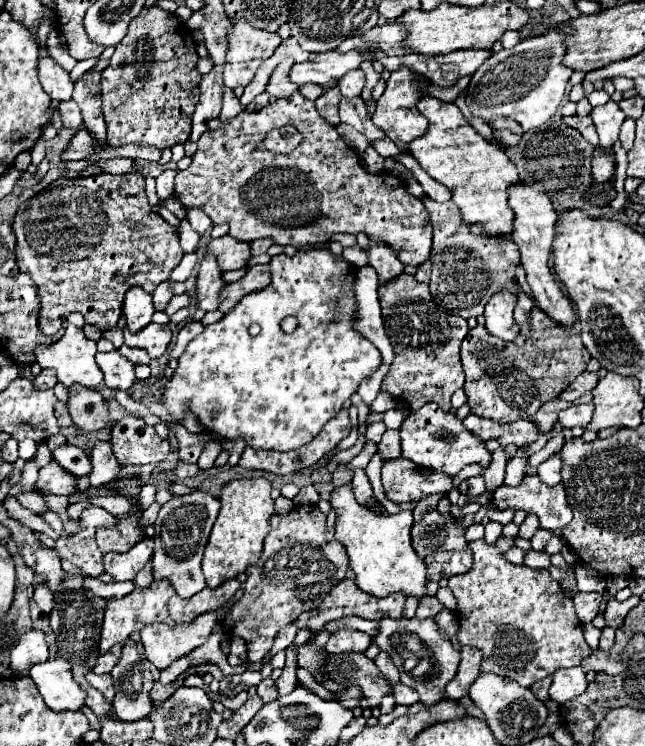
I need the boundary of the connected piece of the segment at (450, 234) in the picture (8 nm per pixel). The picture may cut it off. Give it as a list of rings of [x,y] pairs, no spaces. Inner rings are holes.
[[[424,198],[424,206],[434,226],[430,290],[434,300],[444,310],[462,318],[480,316],[484,314],[484,306],[496,292],[504,288],[516,292],[516,266],[520,264],[520,254],[518,246],[510,238],[488,238],[484,234],[472,234],[460,218],[460,210],[452,200],[438,204],[430,198]]]

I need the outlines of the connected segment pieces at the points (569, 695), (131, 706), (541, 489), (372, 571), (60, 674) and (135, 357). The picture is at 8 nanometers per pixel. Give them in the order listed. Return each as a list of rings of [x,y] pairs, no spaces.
[[[568,668],[568,670],[556,670],[554,682],[550,686],[550,698],[556,700],[558,704],[564,704],[576,696],[580,696],[588,688],[586,672],[578,668]]]
[[[132,638],[124,642],[124,654],[110,674],[116,686],[116,696],[112,702],[116,716],[122,722],[136,722],[148,718],[154,708],[154,702],[150,698],[154,676],[144,666],[144,660]]]
[[[524,478],[522,484],[516,487],[510,487],[501,485],[500,488],[494,490],[494,498],[492,498],[492,504],[498,506],[500,510],[504,508],[512,508],[512,510],[524,510],[524,512],[534,512],[538,518],[540,518],[540,528],[546,528],[546,530],[562,530],[564,526],[570,524],[572,520],[572,510],[566,502],[566,492],[564,492],[564,486],[558,484],[558,486],[548,486],[544,484],[540,478]]]
[[[340,486],[332,492],[330,498],[334,510],[336,510],[336,538],[346,546],[348,558],[350,558],[350,568],[356,574],[356,584],[360,590],[376,596],[376,598],[386,598],[394,592],[402,592],[404,596],[416,596],[418,600],[422,600],[426,594],[426,564],[418,558],[418,554],[414,552],[412,544],[410,544],[410,526],[414,522],[412,512],[398,512],[394,516],[390,514],[376,514],[374,510],[358,504],[354,500],[352,488],[350,486]]]
[[[60,656],[32,666],[28,676],[40,690],[46,706],[54,712],[80,712],[86,694],[72,680],[72,664]]]
[[[122,346],[120,348],[120,354],[124,354],[130,362],[134,364],[150,364],[150,356],[146,350],[140,350],[140,348],[130,348],[130,346]]]

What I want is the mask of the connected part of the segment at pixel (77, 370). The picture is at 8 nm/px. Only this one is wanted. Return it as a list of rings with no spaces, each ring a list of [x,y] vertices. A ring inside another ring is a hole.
[[[68,326],[62,340],[50,346],[36,348],[36,362],[42,368],[52,368],[58,374],[58,382],[68,390],[72,384],[86,388],[98,388],[104,374],[94,360],[96,342],[88,340],[78,326]]]

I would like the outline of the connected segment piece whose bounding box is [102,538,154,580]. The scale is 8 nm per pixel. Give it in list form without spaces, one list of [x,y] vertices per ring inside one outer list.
[[[144,538],[142,542],[132,546],[128,552],[104,554],[102,562],[104,562],[106,572],[114,580],[134,580],[136,574],[144,568],[144,564],[152,558],[152,554],[154,554],[154,540]]]

